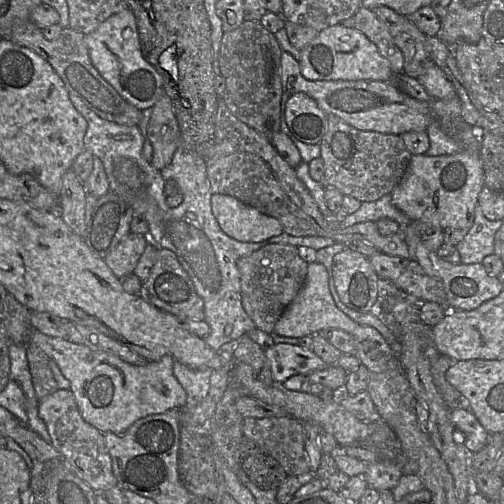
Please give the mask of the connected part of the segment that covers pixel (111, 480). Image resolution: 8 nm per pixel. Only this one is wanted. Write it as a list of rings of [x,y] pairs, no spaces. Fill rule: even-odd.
[[[59,388],[43,398],[39,401],[38,413],[46,425],[50,443],[66,458],[75,473],[94,491],[102,493],[117,485],[104,434],[82,418],[70,389]]]

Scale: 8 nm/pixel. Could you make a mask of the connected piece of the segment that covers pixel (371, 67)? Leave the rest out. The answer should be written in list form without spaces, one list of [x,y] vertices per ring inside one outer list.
[[[336,24],[320,31],[302,51],[300,59],[302,75],[308,80],[376,80],[393,82],[395,76],[390,62],[377,46],[354,27]]]

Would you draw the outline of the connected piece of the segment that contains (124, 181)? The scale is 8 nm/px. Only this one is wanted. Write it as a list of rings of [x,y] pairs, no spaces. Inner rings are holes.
[[[69,93],[69,98],[77,111],[86,119],[88,123],[84,136],[85,151],[89,151],[98,158],[104,167],[110,191],[116,193],[129,203],[134,209],[135,216],[143,217],[148,226],[149,233],[154,241],[162,248],[171,250],[177,256],[183,269],[189,275],[194,284],[197,294],[204,301],[205,321],[210,327],[209,334],[202,338],[213,350],[220,352],[223,344],[238,340],[256,328],[254,321],[249,317],[242,303],[240,273],[237,267],[238,260],[249,255],[262,247],[274,244],[289,244],[296,247],[306,246],[316,251],[336,243],[331,238],[320,236],[292,236],[282,233],[279,236],[271,237],[258,243],[240,242],[226,235],[220,228],[211,209],[212,191],[206,172],[206,163],[196,152],[185,149],[182,143],[175,151],[171,163],[162,170],[155,169],[152,164],[143,157],[143,136],[138,126],[119,125],[98,116],[92,111],[76,94]],[[167,180],[174,180],[178,185],[179,192],[183,200],[175,208],[168,206],[164,193],[164,184]]]

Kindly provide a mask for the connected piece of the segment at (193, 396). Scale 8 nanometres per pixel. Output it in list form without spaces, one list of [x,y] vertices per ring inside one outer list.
[[[178,361],[173,366],[173,374],[185,389],[189,402],[201,402],[207,397],[213,371],[211,368],[190,368]]]

